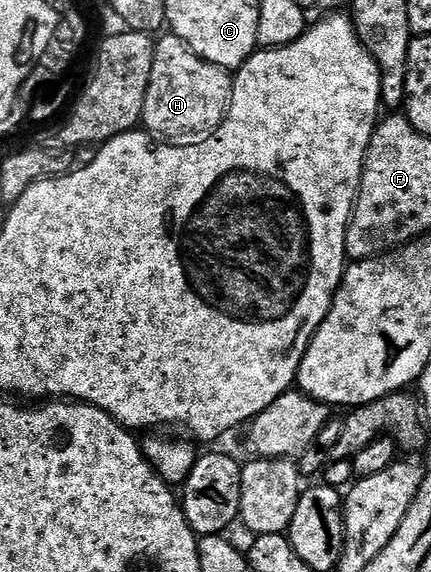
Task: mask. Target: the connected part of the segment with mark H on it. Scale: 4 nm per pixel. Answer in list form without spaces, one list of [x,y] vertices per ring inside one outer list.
[[[161,33],[155,43],[154,68],[150,72],[150,88],[146,88],[143,129],[173,146],[202,144],[202,140],[210,140],[228,114],[233,75],[198,56],[176,34]]]

